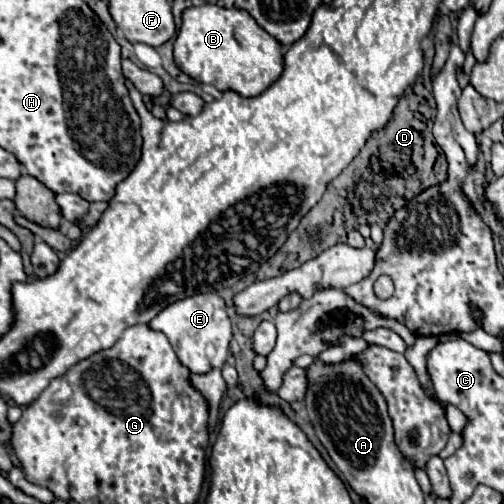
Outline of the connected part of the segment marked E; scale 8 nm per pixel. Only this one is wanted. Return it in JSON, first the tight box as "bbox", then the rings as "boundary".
{"bbox":[150,294,232,374],"boundary":[[[196,294],[184,300],[178,300],[164,308],[150,324],[152,330],[162,332],[172,344],[176,356],[184,366],[188,366],[194,374],[210,372],[212,368],[220,368],[228,358],[228,346],[232,340],[230,318],[226,314],[224,300],[216,294]]]}

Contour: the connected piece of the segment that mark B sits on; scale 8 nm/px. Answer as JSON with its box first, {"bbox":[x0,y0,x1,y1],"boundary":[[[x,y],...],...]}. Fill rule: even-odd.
{"bbox":[174,4,284,98],"boundary":[[[202,4],[184,10],[182,28],[174,42],[176,66],[200,84],[212,84],[220,92],[232,90],[244,98],[260,96],[268,90],[284,70],[282,44],[270,36],[256,20],[240,8],[222,8],[218,4]]]}

